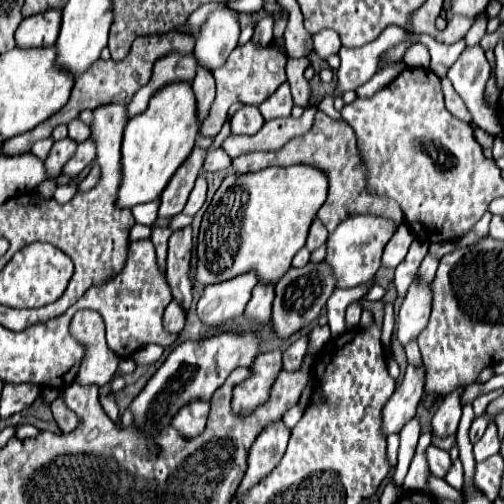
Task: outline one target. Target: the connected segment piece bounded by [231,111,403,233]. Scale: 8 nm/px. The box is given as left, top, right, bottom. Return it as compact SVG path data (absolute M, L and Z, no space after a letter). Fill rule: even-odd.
M317 111L315 113L315 123L309 129L309 133L301 135L301 137L293 137L291 141L287 141L279 151L257 151L257 153L249 153L249 155L241 155L233 161L233 169L235 173L253 173L253 171L261 171L265 167L271 165L295 165L295 163L305 163L305 165L313 165L321 171L327 173L329 177L329 195L325 205L319 209L317 217L325 223L327 231L333 233L335 227L351 217L351 215L381 215L381 217L389 217L393 219L397 225L403 221L403 213L399 209L399 205L391 199L373 195L367 189L367 171L363 167L361 161L361 153L357 147L357 139L353 135L353 129L345 123L345 121L331 121L325 113Z

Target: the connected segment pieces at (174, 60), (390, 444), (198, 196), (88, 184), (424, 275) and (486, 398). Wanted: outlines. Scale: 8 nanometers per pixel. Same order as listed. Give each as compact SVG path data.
M167 53L165 57L157 59L155 67L153 67L153 75L151 81L141 87L141 91L137 91L137 97L133 97L133 103L127 105L129 117L137 115L139 111L143 111L147 107L147 99L161 89L167 83L175 83L175 81L191 81L197 69L197 59L195 53Z
M393 433L387 437L387 455L389 455L391 467L393 467L393 463L397 463L399 444L400 436L398 433Z
M199 175L197 181L195 181L195 187L193 187L191 195L189 195L189 201L187 201L185 209L183 209L183 213L185 215L195 215L203 207L205 195L207 195L207 181L205 181L203 175Z
M93 163L89 175L79 183L79 191L89 191L93 189L97 183L99 183L99 177L101 177L101 167L97 163Z
M431 253L425 255L421 267L419 267L419 277L423 281L431 281L435 277L435 271L437 271L437 265L439 265L439 259L435 259Z
M491 391L491 393L487 393L487 395L477 397L477 399L473 401L473 411L475 411L475 417L481 417L481 415L485 413L487 405L489 405L493 399L497 399L499 395L501 395L501 391Z

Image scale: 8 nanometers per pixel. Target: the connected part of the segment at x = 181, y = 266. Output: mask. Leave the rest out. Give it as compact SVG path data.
M185 227L181 231L173 231L173 235L169 237L165 275L173 299L177 299L177 303L181 303L185 309L191 307L191 279L189 279L191 249L193 249L191 229Z

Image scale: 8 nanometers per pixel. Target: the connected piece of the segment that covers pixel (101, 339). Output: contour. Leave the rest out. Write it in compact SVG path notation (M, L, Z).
M79 311L71 323L71 335L87 347L87 355L79 368L79 385L103 387L109 383L117 371L119 357L107 347L101 315L95 311Z

